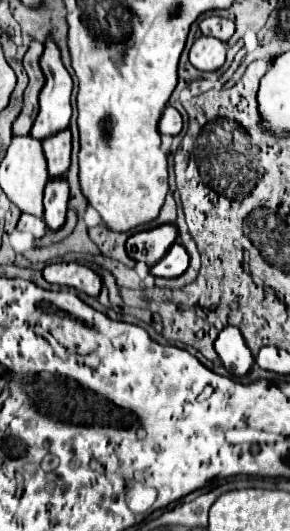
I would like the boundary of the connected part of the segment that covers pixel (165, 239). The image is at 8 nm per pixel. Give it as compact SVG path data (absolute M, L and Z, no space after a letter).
M172 223L158 225L148 231L130 235L126 241L126 251L134 261L144 261L148 267L158 263L178 237L178 227Z

